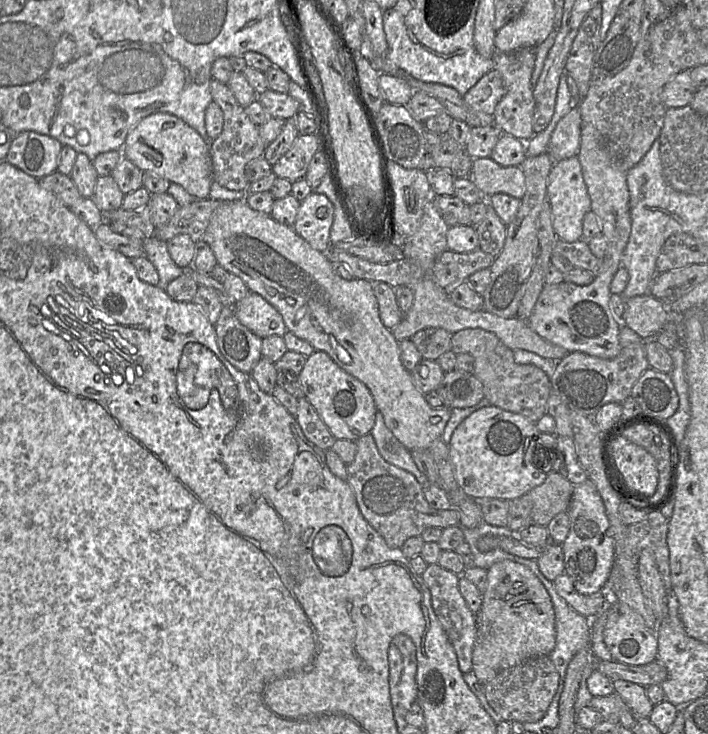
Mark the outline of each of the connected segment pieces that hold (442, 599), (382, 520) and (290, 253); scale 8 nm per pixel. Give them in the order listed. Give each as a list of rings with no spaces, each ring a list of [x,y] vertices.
[[[436,563],[428,565],[421,577],[430,591],[436,617],[455,651],[460,671],[472,671],[472,652],[477,634],[476,616],[470,611],[460,593],[459,576]]]
[[[370,433],[357,439],[356,445],[355,458],[347,465],[347,482],[362,516],[390,548],[401,549],[407,539],[420,536],[431,527],[445,529],[459,525],[458,511],[453,507],[444,510],[432,508],[425,499],[422,485],[411,473],[386,462]]]
[[[245,200],[223,201],[223,203],[213,212],[209,225],[204,234],[204,240],[212,248],[218,264],[227,272],[238,276],[248,287],[250,292],[254,292],[262,296],[270,303],[282,316],[286,328],[298,338],[307,341],[315,350],[326,352],[333,361],[348,374],[354,376],[363,382],[369,389],[375,406],[383,415],[385,425],[392,434],[409,450],[430,449],[431,444],[441,438],[444,428],[450,418],[451,409],[443,407],[431,407],[422,394],[415,386],[411,373],[402,365],[399,352],[399,342],[394,338],[392,331],[386,328],[380,320],[378,303],[373,293],[373,283],[364,279],[354,278],[345,280],[340,277],[336,271],[334,264],[327,258],[326,254],[320,252],[310,246],[310,244],[300,237],[293,229],[293,226],[286,226],[277,222],[271,214],[266,214],[252,209]]]

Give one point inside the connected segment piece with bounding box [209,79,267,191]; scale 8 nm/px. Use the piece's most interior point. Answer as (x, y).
(239, 143)

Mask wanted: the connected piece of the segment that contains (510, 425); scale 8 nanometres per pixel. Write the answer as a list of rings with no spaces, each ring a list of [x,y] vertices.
[[[494,405],[467,416],[453,431],[448,444],[456,479],[469,497],[512,501],[544,483],[547,473],[534,464],[541,432],[536,423]]]

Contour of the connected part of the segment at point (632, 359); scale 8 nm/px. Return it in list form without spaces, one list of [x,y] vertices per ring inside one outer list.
[[[641,341],[622,347],[620,353],[613,359],[598,358],[583,352],[570,352],[557,361],[557,368],[551,378],[552,389],[570,410],[588,417],[594,417],[607,403],[622,404],[631,395],[637,380],[650,367],[645,345],[645,342]]]

